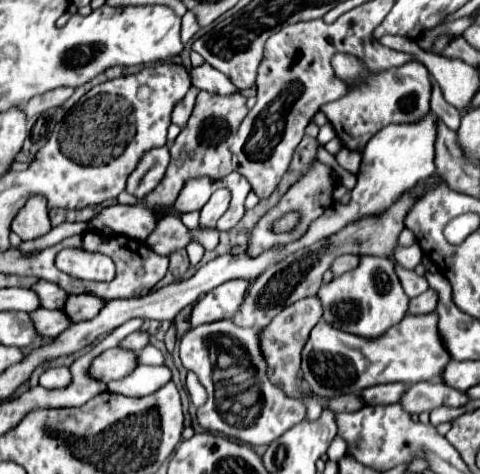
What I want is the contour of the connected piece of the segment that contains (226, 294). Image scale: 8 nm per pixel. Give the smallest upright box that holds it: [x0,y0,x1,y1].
[190,280,248,328]

